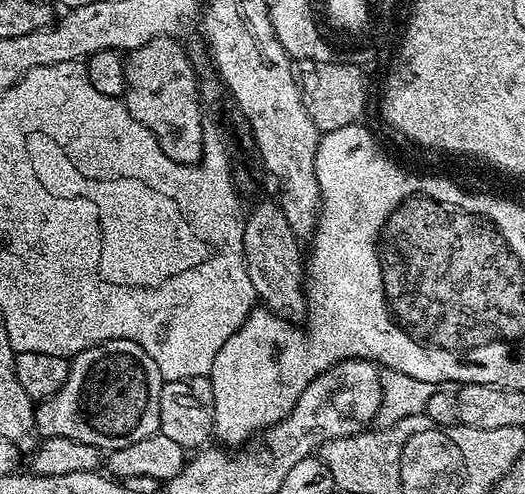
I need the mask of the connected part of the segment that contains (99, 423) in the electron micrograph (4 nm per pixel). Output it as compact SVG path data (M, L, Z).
M112 339L96 343L72 356L63 389L55 397L36 404L36 434L47 439L67 437L71 441L83 441L83 445L95 445L103 453L126 449L160 432L162 386L159 365L135 341Z

